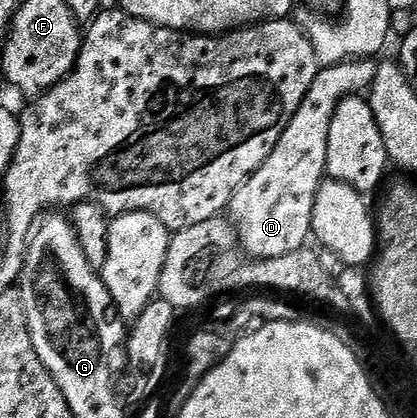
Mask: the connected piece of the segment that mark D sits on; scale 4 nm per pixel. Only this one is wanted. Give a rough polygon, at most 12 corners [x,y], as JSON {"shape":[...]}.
{"shape":[[370,59],[319,68],[228,217],[251,258],[311,240],[328,133]]}

